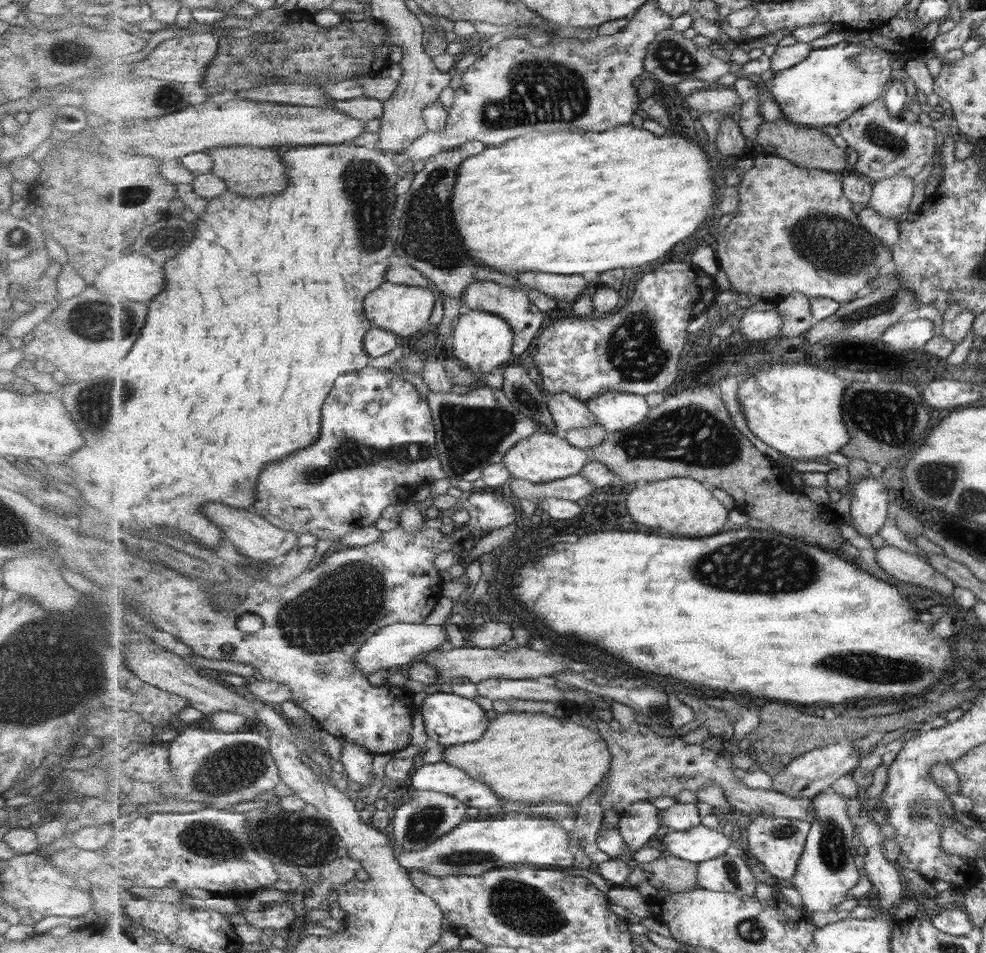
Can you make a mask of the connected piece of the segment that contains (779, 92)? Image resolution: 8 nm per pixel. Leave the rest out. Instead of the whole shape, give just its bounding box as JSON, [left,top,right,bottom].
[768,38,931,128]

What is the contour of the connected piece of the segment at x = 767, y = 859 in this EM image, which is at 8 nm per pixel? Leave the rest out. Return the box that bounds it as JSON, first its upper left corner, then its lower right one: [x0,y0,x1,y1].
[747,814,812,882]

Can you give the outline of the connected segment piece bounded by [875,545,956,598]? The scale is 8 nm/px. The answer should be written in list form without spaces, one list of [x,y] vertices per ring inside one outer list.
[[[890,545],[875,549],[875,555],[882,570],[895,579],[911,586],[935,590],[944,598],[953,596],[956,584],[949,577],[941,574],[925,558]]]

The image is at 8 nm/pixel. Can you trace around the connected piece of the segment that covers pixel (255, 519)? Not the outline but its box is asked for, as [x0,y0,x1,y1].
[203,504,299,563]

